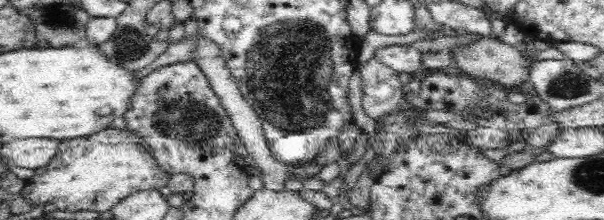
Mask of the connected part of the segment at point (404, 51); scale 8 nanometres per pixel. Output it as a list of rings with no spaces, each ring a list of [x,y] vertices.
[[[390,45],[376,50],[374,57],[398,74],[416,74],[425,69],[423,53],[412,45]]]

